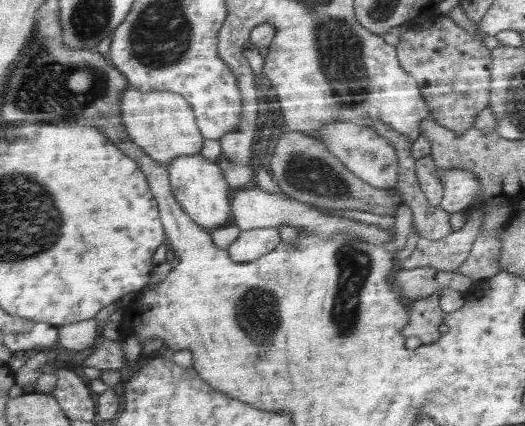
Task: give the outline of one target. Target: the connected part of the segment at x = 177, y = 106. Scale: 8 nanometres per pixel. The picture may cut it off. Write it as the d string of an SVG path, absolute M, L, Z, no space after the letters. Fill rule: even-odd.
M129 88L123 93L123 126L131 139L143 147L143 151L158 164L168 166L182 155L201 153L204 136L199 130L194 108L183 95L172 91L135 91Z

